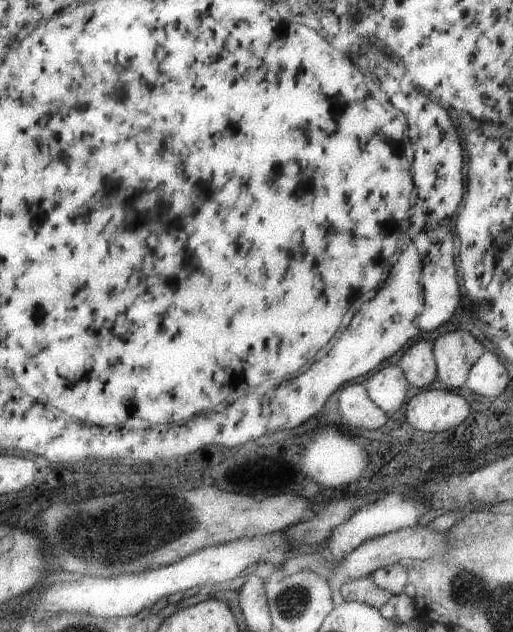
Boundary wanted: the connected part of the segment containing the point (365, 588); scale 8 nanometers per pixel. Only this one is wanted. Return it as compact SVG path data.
M374 575L359 580L347 581L340 587L346 602L364 602L374 607L380 608L385 605L393 595L379 587L374 579Z

